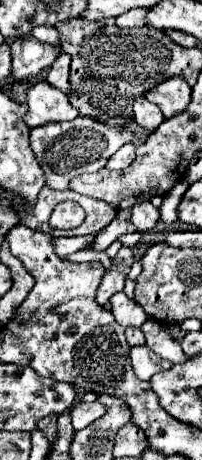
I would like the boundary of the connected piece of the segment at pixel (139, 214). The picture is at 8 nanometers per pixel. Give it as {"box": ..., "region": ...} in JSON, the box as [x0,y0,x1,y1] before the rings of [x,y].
{"box":[129,202,159,232],"region":[[[141,202],[141,204],[131,208],[131,218],[129,220],[135,226],[135,230],[149,232],[149,230],[155,228],[155,224],[159,220],[159,210],[151,202]]]}

